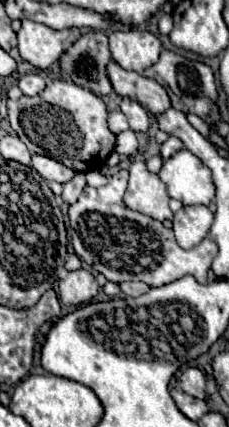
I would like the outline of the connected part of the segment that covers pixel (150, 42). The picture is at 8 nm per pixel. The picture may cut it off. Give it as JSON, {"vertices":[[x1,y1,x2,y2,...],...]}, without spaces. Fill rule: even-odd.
{"vertices":[[113,31,109,35,109,49,113,59,129,71,143,73,147,67,159,61,163,51,161,41,149,31]]}

